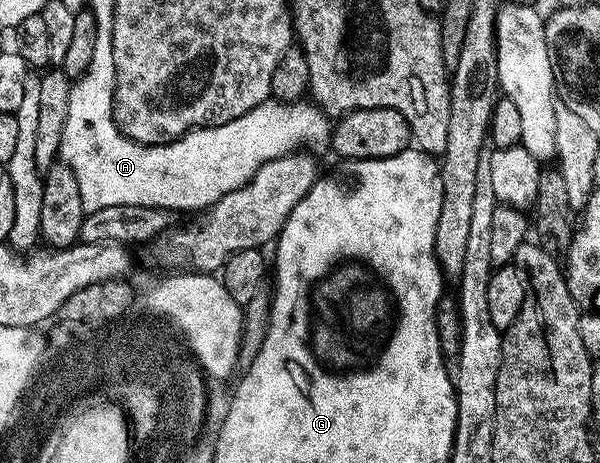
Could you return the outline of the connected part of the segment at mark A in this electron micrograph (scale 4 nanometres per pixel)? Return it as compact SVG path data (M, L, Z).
M97 96L71 97L73 108L68 107L67 116L73 116L73 112L81 112L81 116L77 116L77 120L67 120L69 128L63 128L59 156L64 163L71 166L79 182L79 198L86 213L103 210L107 206L147 206L164 208L170 214L193 211L196 213L219 202L219 198L231 194L231 190L242 188L267 162L298 151L308 136L311 143L317 144L324 136L326 139L331 132L331 124L325 113L312 103L309 105L305 104L306 102L282 102L270 98L247 114L235 118L232 124L216 124L214 128L194 128L178 140L170 140L168 144L140 144L121 132L121 127L113 118L112 98L101 96L101 104L93 104Z

